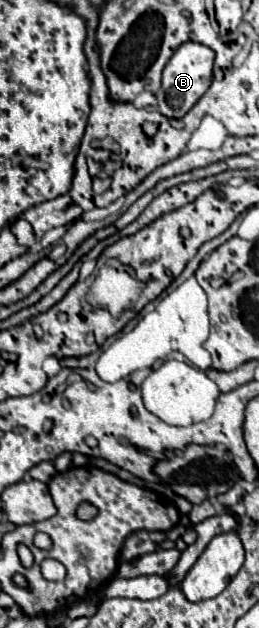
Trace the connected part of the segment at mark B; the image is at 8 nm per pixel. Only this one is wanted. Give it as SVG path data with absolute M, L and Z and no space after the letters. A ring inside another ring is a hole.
M185 42L183 46L179 46L173 54L173 58L169 60L169 64L163 70L163 84L159 88L159 92L155 94L159 100L159 112L167 118L183 118L195 104L197 100L207 92L209 84L211 84L211 70L213 70L213 50L197 44L197 42Z

